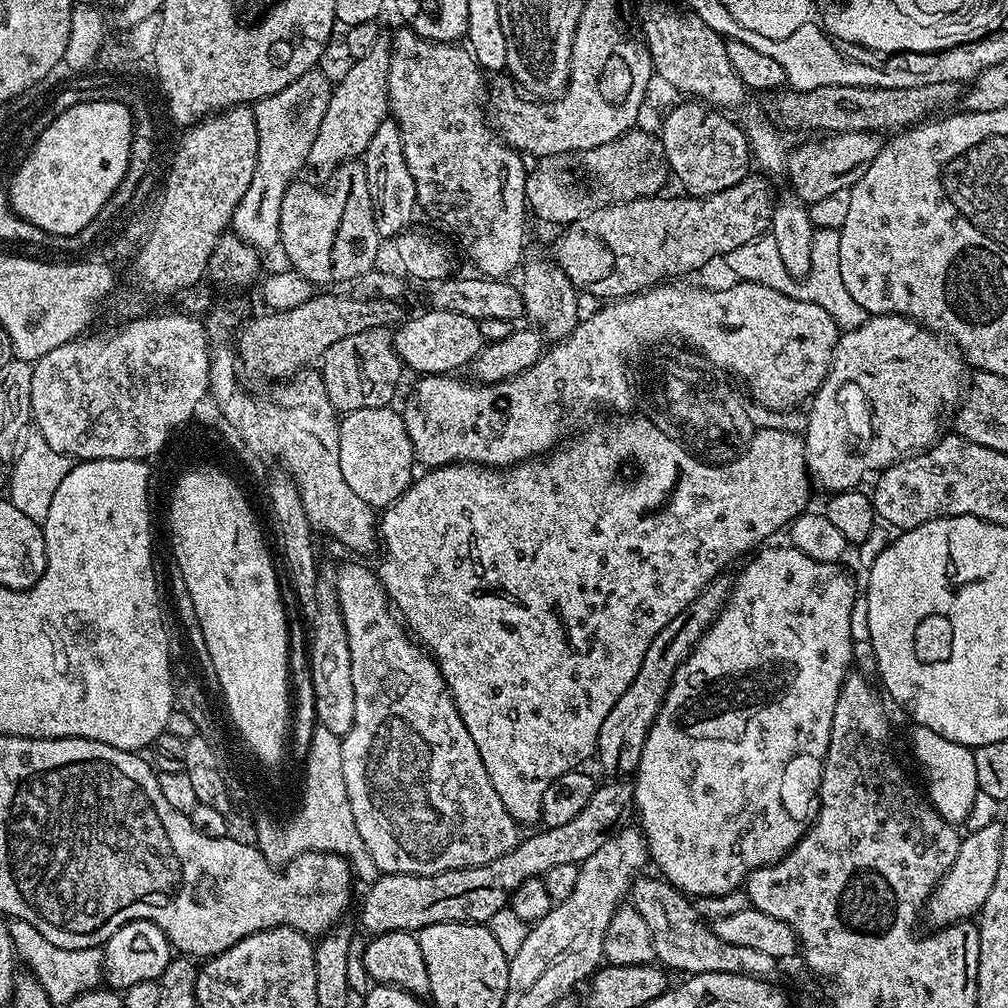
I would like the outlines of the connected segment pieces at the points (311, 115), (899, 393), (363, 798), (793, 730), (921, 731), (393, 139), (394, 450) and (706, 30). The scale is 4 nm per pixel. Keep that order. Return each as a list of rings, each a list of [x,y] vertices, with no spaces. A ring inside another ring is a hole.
[[[319,67],[311,68],[302,78],[290,82],[278,94],[255,101],[252,113],[258,126],[258,162],[254,166],[254,178],[242,194],[242,202],[232,215],[231,231],[245,240],[251,248],[276,248],[280,243],[280,219],[282,218],[282,198],[286,190],[297,179],[300,167],[305,167],[310,146],[322,126],[322,114],[330,102],[333,81],[320,72]]]
[[[872,316],[862,326],[844,332],[840,341],[836,344],[836,353],[832,356],[832,365],[826,374],[826,378],[811,397],[812,409],[808,412],[808,429],[803,429],[802,432],[804,453],[808,455],[808,470],[811,479],[819,487],[821,484],[822,487],[828,488],[829,493],[846,492],[863,485],[860,483],[868,475],[871,477],[873,474],[879,474],[892,464],[897,464],[898,461],[903,460],[904,457],[911,456],[927,448],[930,444],[935,444],[942,432],[942,429],[940,429],[940,415],[943,414],[944,408],[950,407],[953,403],[952,408],[961,399],[962,389],[966,384],[964,368],[966,369],[966,361],[959,348],[949,343],[945,337],[932,332],[922,324],[916,323],[915,320],[908,319],[907,316]]]
[[[344,564],[334,575],[334,583],[350,646],[350,678],[354,678],[354,724],[340,741],[342,778],[370,858],[381,873],[413,872],[419,876],[473,868],[502,858],[518,843],[518,825],[502,806],[498,790],[490,786],[490,774],[482,766],[478,746],[458,714],[439,666],[406,631],[373,569]]]
[[[772,546],[761,547],[747,561],[749,564],[741,570],[740,577],[735,577],[724,607],[712,625],[704,631],[704,637],[697,642],[694,650],[680,663],[680,669],[668,685],[668,693],[664,696],[662,706],[654,722],[648,727],[642,756],[634,773],[634,816],[636,812],[640,819],[638,827],[648,843],[651,863],[660,867],[658,872],[663,879],[692,898],[725,896],[743,889],[751,872],[777,864],[804,837],[814,812],[813,793],[819,789],[820,775],[824,773],[824,759],[828,753],[830,730],[834,722],[834,706],[838,706],[838,694],[842,690],[844,679],[850,675],[851,668],[848,667],[853,667],[854,664],[852,611],[856,608],[856,584],[852,581],[851,574],[843,568],[845,565],[840,562],[818,562],[810,558],[810,554],[802,554],[802,550],[791,546],[768,547]]]
[[[913,727],[912,752],[924,771],[924,780],[928,783],[926,795],[932,801],[938,814],[947,824],[960,826],[970,814],[970,806],[974,806],[974,798],[980,791],[978,774],[974,772],[974,751],[958,742],[950,742],[929,728]]]
[[[389,118],[378,126],[370,146],[366,146],[362,157],[366,182],[370,186],[370,198],[374,210],[374,226],[381,238],[395,238],[409,227],[412,215],[417,215],[414,178],[410,178],[410,168],[406,166],[406,154],[402,154],[402,134],[395,120]]]
[[[395,407],[371,408],[370,410],[354,410],[343,413],[339,417],[340,433],[338,434],[338,466],[342,470],[342,478],[346,478],[350,490],[362,498],[374,510],[383,510],[398,499],[408,489],[414,479],[412,464],[412,443],[406,434],[403,415],[395,412]]]
[[[648,4],[644,8],[644,36],[648,39],[646,51],[652,56],[655,75],[659,78],[661,76],[670,87],[685,92],[688,95],[685,97],[697,98],[707,105],[728,109],[738,107],[740,100],[750,96],[750,89],[744,85],[742,78],[738,78],[734,66],[730,66],[730,54],[724,37],[710,30],[710,26],[706,26],[706,22],[702,22],[702,18],[698,18],[693,12],[675,12],[664,4]]]

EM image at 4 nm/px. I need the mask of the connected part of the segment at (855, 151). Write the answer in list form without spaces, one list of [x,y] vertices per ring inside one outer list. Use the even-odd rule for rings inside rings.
[[[837,132],[825,135],[813,144],[800,144],[788,153],[786,173],[792,183],[795,199],[805,205],[820,204],[840,191],[851,189],[872,159],[880,153],[882,140],[871,132]],[[844,188],[844,189],[843,189]]]

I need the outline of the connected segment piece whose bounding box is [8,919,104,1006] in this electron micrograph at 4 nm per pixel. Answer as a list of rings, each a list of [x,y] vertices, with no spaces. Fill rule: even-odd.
[[[9,919],[10,938],[14,938],[16,955],[22,961],[23,967],[38,978],[42,984],[42,990],[50,998],[53,1006],[67,1006],[71,1000],[83,992],[91,992],[99,989],[102,984],[104,972],[104,954],[100,948],[83,948],[82,950],[62,950],[62,946],[54,946],[30,922]]]

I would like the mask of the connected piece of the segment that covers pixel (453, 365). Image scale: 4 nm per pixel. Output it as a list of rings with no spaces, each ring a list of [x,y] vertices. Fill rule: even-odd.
[[[437,308],[428,310],[417,320],[407,320],[391,333],[392,347],[400,356],[401,365],[405,369],[413,368],[416,374],[442,376],[455,373],[460,370],[456,368],[465,369],[479,352],[484,351],[486,341],[480,333],[480,321],[466,318],[466,314]]]

